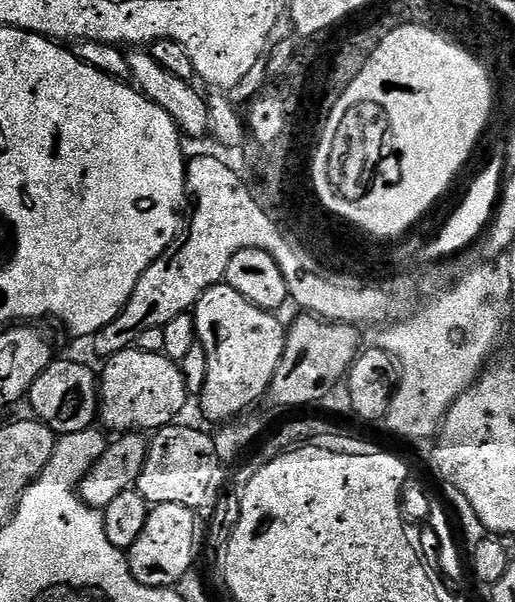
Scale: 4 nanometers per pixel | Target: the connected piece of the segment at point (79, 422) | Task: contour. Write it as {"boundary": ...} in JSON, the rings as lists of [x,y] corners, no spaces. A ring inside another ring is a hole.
{"boundary":[[[54,360],[35,378],[28,391],[33,417],[54,430],[55,435],[84,432],[95,425],[100,414],[100,382],[82,362]]]}

